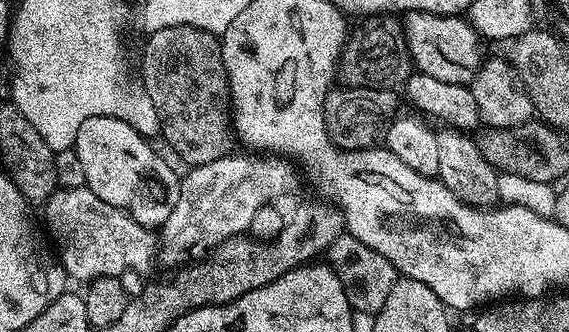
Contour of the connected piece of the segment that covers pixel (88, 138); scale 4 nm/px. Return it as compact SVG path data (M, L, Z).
M92 116L78 125L76 140L73 149L76 156L80 156L80 164L84 167L86 177L85 187L90 189L100 198L125 210L132 220L138 221L142 226L160 228L168 220L168 212L176 204L178 195L179 175L174 175L174 170L142 139L139 127L133 121L112 116Z

